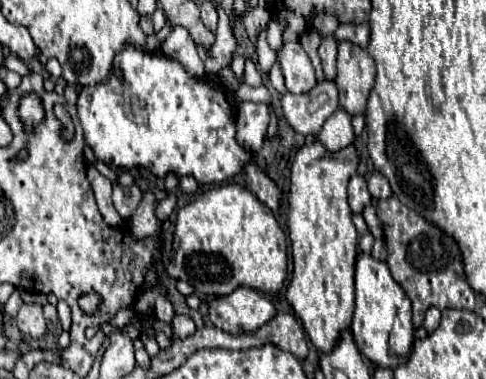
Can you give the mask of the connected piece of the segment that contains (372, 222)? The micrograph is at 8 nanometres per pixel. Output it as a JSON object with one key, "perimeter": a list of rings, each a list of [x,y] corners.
{"perimeter":[[[369,205],[363,210],[362,215],[371,234],[376,239],[382,238],[383,229],[381,222],[377,216],[376,208],[373,205]]]}

